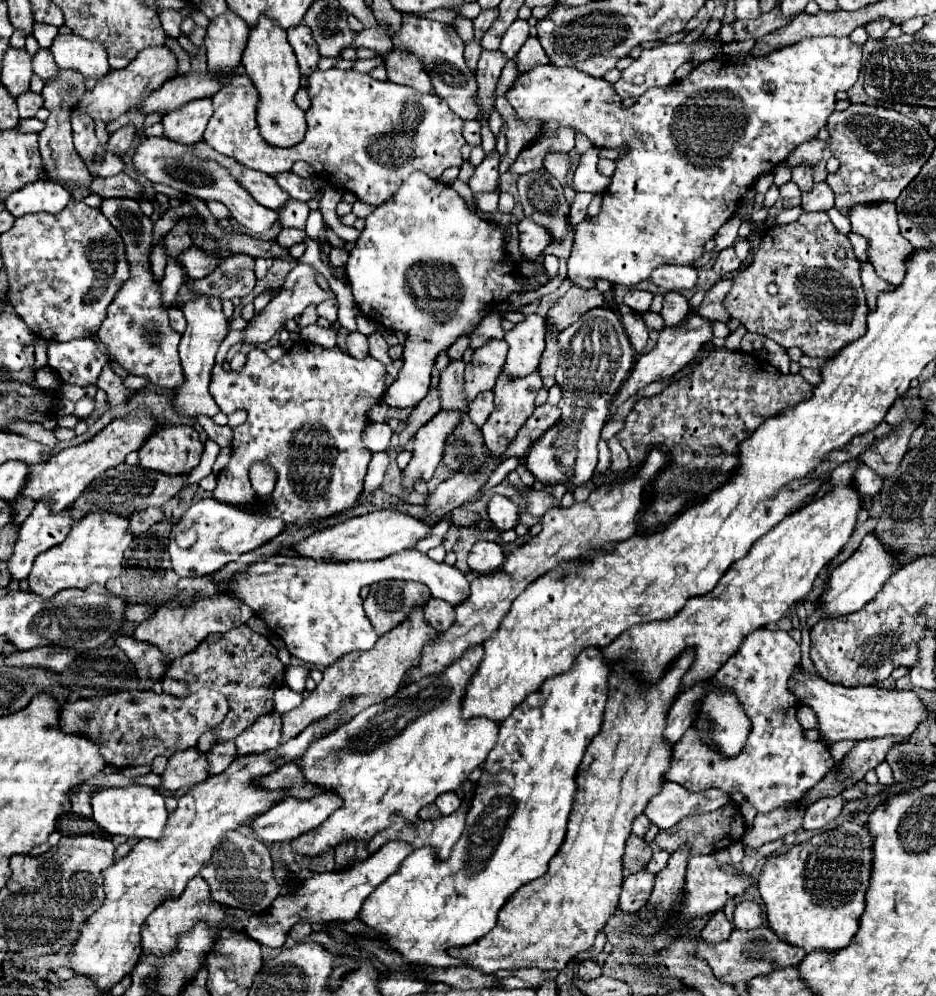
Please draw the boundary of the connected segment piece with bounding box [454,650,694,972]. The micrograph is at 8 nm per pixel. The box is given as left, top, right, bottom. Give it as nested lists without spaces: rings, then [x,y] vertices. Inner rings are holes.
[[[686,650],[654,686],[642,686],[638,680],[626,672],[626,666],[618,662],[608,678],[608,702],[604,710],[604,722],[592,744],[586,748],[582,764],[576,774],[576,796],[570,812],[568,832],[564,844],[550,860],[548,872],[524,884],[516,896],[512,896],[506,906],[500,910],[498,924],[470,948],[454,948],[454,958],[466,960],[468,966],[474,966],[482,972],[510,970],[510,968],[540,968],[540,970],[562,970],[576,954],[588,950],[594,944],[596,934],[604,928],[608,918],[618,908],[618,896],[622,886],[622,854],[624,842],[630,836],[630,824],[640,816],[650,802],[650,798],[662,788],[662,776],[670,768],[672,748],[664,744],[662,730],[666,728],[666,716],[670,702],[678,692],[682,676],[692,664],[692,650]]]

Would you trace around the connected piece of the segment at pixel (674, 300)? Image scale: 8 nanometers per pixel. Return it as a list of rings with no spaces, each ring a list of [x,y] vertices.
[[[668,292],[666,300],[664,300],[664,306],[662,306],[662,312],[660,312],[660,316],[664,318],[664,326],[666,328],[678,326],[678,324],[682,324],[682,320],[688,314],[690,314],[688,300],[678,292]]]

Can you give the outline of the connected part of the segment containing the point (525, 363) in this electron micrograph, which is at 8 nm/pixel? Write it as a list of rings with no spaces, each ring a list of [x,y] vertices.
[[[538,314],[526,316],[524,322],[516,324],[514,330],[506,332],[504,340],[508,342],[508,358],[502,368],[502,372],[508,378],[524,378],[532,372],[536,372],[540,364],[540,356],[544,352],[544,334],[546,324],[544,318]]]

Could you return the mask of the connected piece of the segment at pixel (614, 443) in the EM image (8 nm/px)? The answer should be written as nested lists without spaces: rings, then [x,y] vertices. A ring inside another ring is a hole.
[[[612,438],[610,442],[608,442],[608,446],[610,446],[610,452],[612,452],[612,472],[624,472],[624,470],[628,470],[630,468],[630,462],[628,462],[628,454],[626,454],[626,450],[620,446],[620,442],[616,440],[616,438]]]

